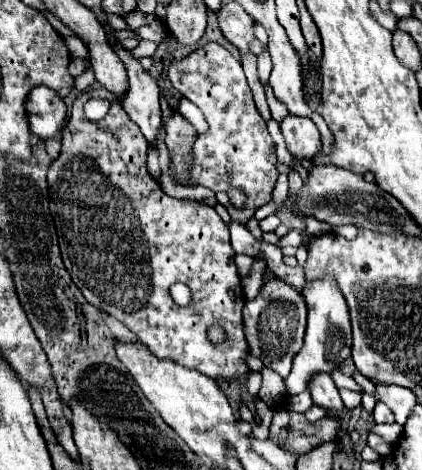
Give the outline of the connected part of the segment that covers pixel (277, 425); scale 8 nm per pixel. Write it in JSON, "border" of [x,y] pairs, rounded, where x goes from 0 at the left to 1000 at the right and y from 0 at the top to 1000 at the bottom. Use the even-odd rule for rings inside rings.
{"border":[[[652,872],[652,885],[647,885],[647,898],[642,898],[642,932],[652,932],[661,923],[661,915],[685,898],[685,881],[675,872]]]}

